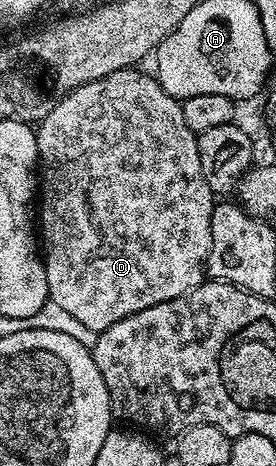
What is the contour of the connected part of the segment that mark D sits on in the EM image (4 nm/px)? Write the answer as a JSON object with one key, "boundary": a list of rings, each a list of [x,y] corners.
{"boundary":[[[135,67],[123,68],[114,74],[102,77],[101,80],[95,80],[89,84],[78,86],[72,92],[64,95],[54,106],[54,110],[50,110],[50,114],[46,114],[46,118],[40,121],[35,129],[36,134],[36,154],[38,157],[38,204],[40,200],[40,216],[38,212],[38,236],[42,241],[42,259],[44,269],[46,270],[46,286],[48,287],[48,298],[54,302],[58,302],[58,306],[62,306],[62,310],[67,310],[73,318],[78,318],[78,322],[82,322],[85,326],[90,326],[90,330],[94,330],[97,334],[105,332],[110,326],[114,326],[114,322],[118,322],[122,318],[126,318],[130,314],[134,314],[138,310],[146,310],[155,304],[161,304],[167,300],[178,298],[182,294],[186,294],[192,288],[205,283],[206,265],[208,262],[208,250],[212,241],[212,209],[214,207],[214,193],[210,190],[210,186],[206,186],[206,178],[202,178],[202,166],[198,162],[198,142],[196,141],[197,133],[190,130],[190,126],[186,126],[186,118],[182,118],[182,103],[175,96],[166,94],[166,90],[162,90],[160,81],[155,75],[144,72],[136,72]]]}

